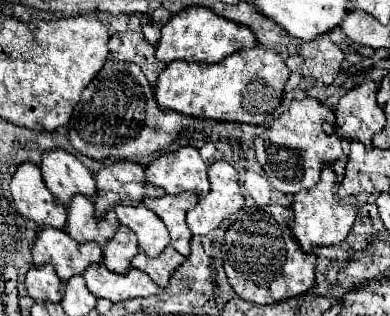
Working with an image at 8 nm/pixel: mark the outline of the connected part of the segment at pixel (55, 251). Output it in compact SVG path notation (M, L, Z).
M42 228L32 248L34 264L52 264L62 280L82 274L82 270L86 270L86 266L92 262L102 262L102 254L104 252L98 244L78 244L68 234L64 234L64 230L56 228Z

